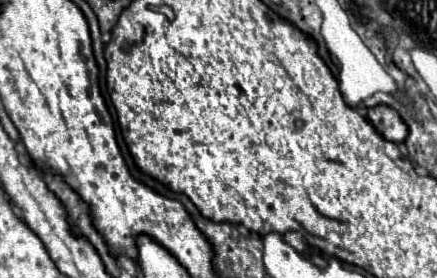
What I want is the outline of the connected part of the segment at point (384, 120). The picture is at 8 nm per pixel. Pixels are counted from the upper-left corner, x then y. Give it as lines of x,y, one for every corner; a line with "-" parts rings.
378,105
368,109
366,119
374,125
374,129
392,143
402,143
404,137
408,135
408,127
404,125
404,121
400,119
400,115
388,107
388,105

